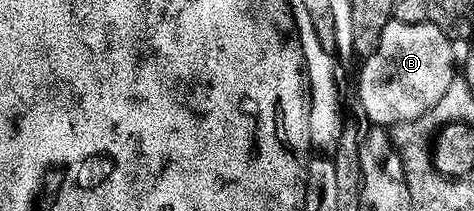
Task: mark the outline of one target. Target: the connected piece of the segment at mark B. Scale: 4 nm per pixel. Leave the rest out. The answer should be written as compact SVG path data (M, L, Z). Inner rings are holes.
M389 20L380 33L378 48L374 48L372 55L363 59L362 65L364 67L360 70L360 83L356 86L357 92L360 93L360 106L371 125L391 128L400 122L413 122L438 104L454 77L452 42L448 35L434 28L434 24Z

